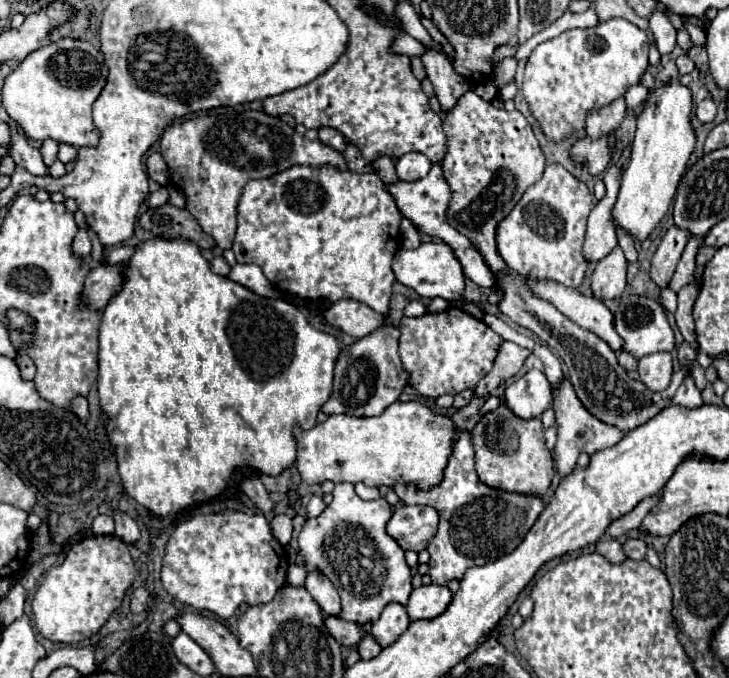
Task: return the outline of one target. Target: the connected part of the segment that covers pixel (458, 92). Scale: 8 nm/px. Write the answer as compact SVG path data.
M425 48L421 60L427 70L427 78L435 88L435 96L439 98L441 108L447 112L469 90L469 82L463 76L457 76L447 56L435 48Z

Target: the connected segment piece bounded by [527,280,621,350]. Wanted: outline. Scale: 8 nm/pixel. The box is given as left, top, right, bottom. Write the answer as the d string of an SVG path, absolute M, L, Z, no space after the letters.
M527 280L527 284L533 288L533 292L537 292L537 296L549 300L569 320L595 332L613 350L621 350L621 338L617 336L617 332L613 328L613 314L605 308L605 304L601 300L587 298L577 290L571 290L561 284L553 284L553 282Z

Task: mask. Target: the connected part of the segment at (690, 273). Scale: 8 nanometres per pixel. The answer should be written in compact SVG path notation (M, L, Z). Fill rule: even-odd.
M695 236L695 238L689 240L689 244L687 244L687 248L685 248L681 260L679 260L676 272L669 283L669 288L674 292L678 293L683 286L695 282L695 257L697 256L697 250L701 248L701 244L703 244L703 236Z

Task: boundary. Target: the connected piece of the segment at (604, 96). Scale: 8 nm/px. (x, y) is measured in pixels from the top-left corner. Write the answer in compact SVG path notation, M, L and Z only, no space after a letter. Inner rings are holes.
M623 18L599 22L595 28L575 28L539 44L525 66L523 94L533 116L549 140L569 138L575 130L585 128L589 110L597 110L637 82L647 68L649 38L643 30Z

